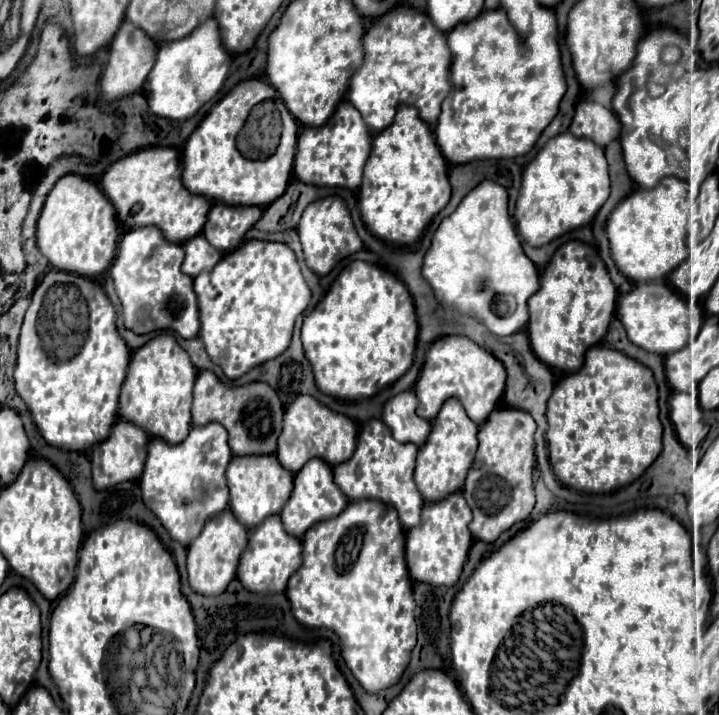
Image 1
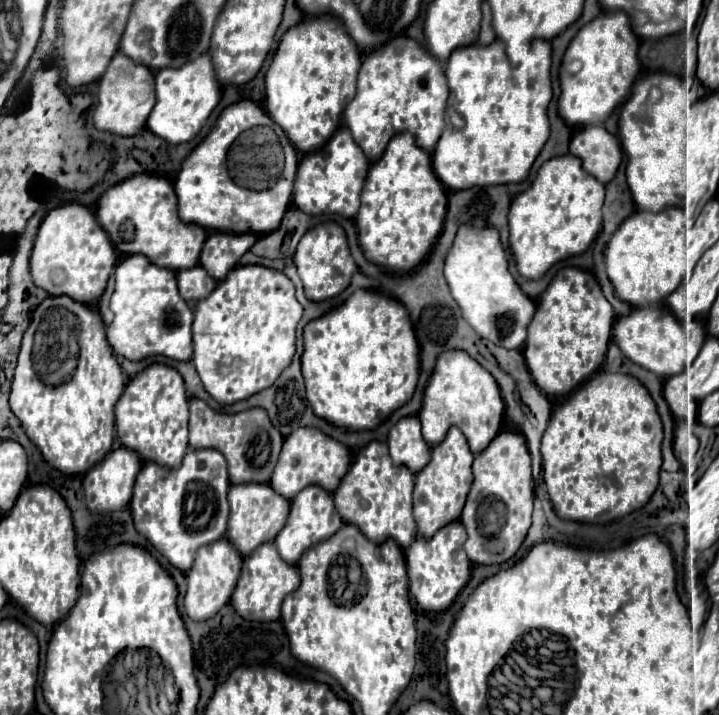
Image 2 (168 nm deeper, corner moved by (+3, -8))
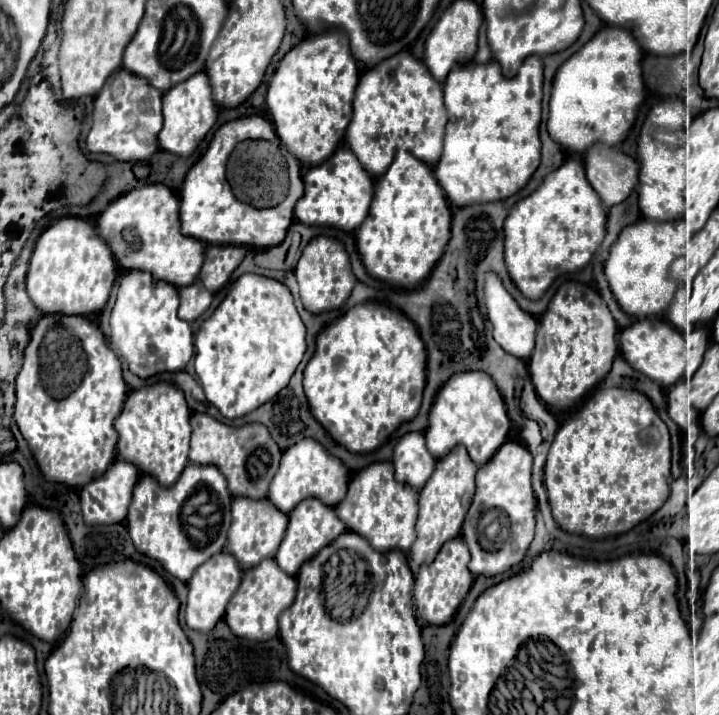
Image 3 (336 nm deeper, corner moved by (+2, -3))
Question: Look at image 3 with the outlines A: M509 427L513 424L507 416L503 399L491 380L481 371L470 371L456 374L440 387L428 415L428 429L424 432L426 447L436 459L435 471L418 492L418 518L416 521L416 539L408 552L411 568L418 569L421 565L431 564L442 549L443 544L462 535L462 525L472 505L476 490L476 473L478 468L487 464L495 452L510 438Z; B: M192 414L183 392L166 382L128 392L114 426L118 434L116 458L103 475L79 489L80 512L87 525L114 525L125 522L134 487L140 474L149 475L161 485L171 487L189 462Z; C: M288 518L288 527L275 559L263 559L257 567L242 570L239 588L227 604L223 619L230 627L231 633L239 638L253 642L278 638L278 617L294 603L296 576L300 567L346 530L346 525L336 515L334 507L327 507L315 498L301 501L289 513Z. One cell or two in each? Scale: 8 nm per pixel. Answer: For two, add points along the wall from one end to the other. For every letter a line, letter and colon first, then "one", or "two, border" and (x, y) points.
A: two, border (436, 460), (461, 445), (466, 450), (469, 458), (478, 467)
B: two, border (117, 459), (125, 459), (131, 462), (140, 473)
C: two, border (275, 559), (276, 563), (285, 572), (295, 578)

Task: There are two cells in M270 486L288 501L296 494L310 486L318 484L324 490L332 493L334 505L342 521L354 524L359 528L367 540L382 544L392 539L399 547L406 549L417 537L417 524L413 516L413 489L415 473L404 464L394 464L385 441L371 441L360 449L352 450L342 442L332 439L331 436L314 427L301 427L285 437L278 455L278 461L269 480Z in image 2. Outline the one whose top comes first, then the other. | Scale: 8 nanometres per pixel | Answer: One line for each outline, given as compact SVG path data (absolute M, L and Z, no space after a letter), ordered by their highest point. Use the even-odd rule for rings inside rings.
M298 428L283 440L277 464L269 480L270 486L288 501L294 499L298 492L310 484L318 484L331 493L336 490L340 480L348 473L353 455L354 450L332 439L318 428Z
M371 441L354 450L348 473L343 476L332 496L342 521L354 524L367 540L382 544L392 539L406 549L417 537L413 516L413 489L415 473L404 464L394 464L385 441Z

